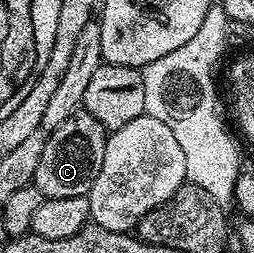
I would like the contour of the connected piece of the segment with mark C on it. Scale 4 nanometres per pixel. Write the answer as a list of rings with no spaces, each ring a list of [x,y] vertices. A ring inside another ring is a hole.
[[[82,108],[77,110],[70,120],[45,137],[42,160],[38,160],[34,184],[45,198],[87,195],[88,189],[94,184],[94,176],[98,176],[98,168],[102,168],[102,156],[106,152],[107,143],[108,134],[104,126]]]

